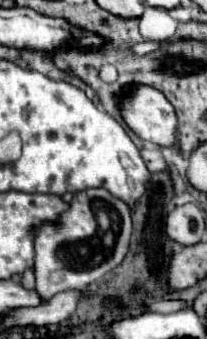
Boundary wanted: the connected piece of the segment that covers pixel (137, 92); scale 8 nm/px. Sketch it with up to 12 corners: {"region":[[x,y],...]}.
{"region":[[157,88],[117,94],[125,124],[141,138],[171,146],[175,110]]}

